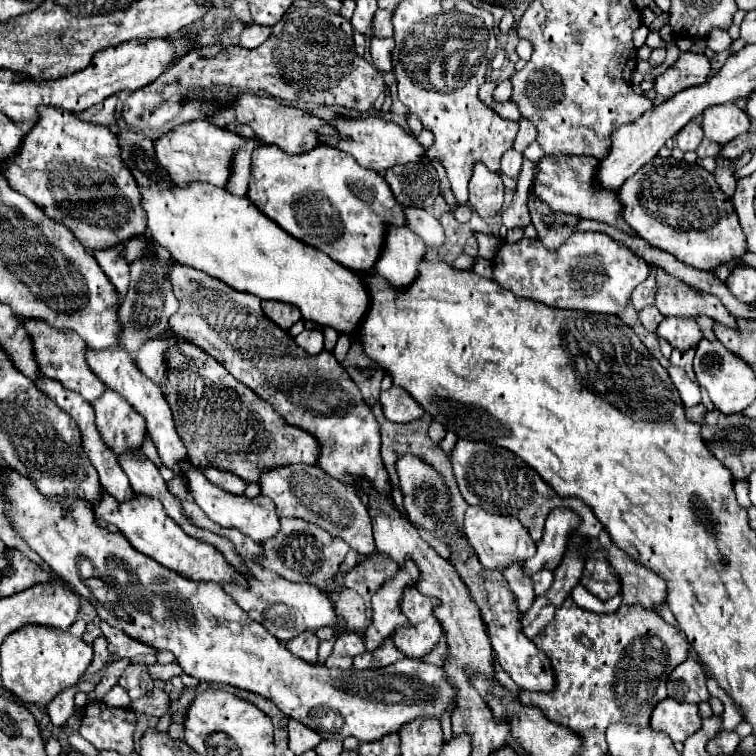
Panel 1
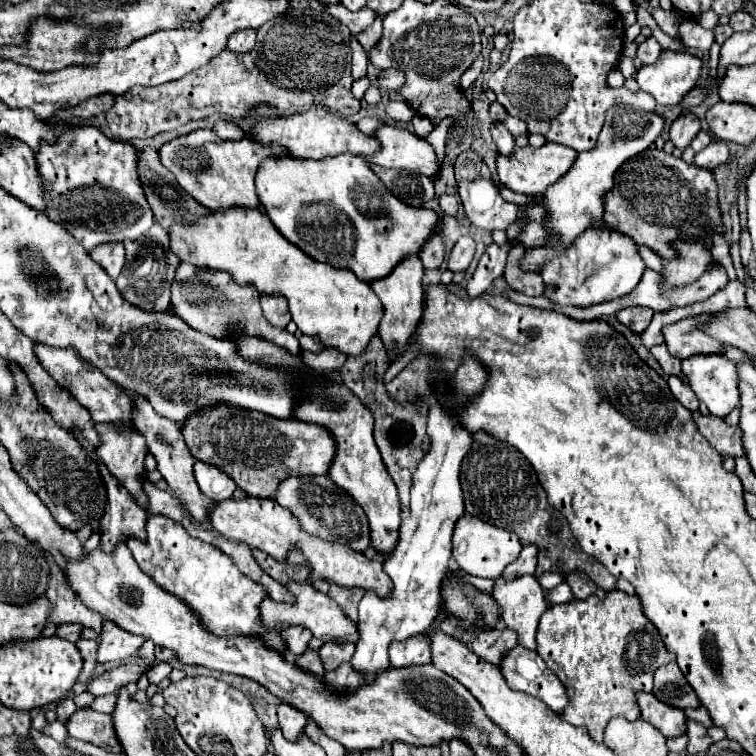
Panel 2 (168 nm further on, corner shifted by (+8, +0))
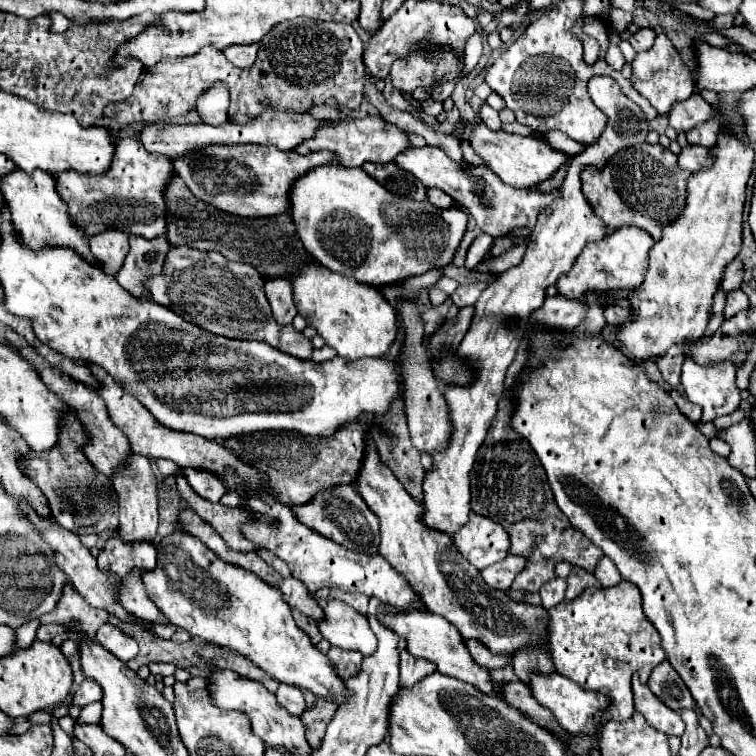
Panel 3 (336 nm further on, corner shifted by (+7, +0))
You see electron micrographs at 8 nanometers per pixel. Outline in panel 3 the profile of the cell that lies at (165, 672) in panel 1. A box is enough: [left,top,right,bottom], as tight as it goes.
[73,679,103,707]

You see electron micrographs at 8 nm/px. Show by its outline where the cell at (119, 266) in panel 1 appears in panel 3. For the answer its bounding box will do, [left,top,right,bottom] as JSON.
[89,231,129,275]

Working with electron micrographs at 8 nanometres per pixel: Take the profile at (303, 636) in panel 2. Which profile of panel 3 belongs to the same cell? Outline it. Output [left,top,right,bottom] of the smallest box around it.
[293,611,321,645]

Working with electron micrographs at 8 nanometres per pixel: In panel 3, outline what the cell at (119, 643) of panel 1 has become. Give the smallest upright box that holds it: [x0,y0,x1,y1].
[97,623,139,661]

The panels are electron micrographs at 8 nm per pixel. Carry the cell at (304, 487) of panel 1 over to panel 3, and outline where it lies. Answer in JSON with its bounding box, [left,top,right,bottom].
[293,485,379,553]

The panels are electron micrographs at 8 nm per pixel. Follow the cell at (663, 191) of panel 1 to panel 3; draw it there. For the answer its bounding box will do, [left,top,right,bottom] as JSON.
[581,143,691,241]

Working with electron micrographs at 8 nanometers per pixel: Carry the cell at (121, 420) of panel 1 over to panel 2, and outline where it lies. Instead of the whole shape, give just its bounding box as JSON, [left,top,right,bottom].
[96,425,148,511]

